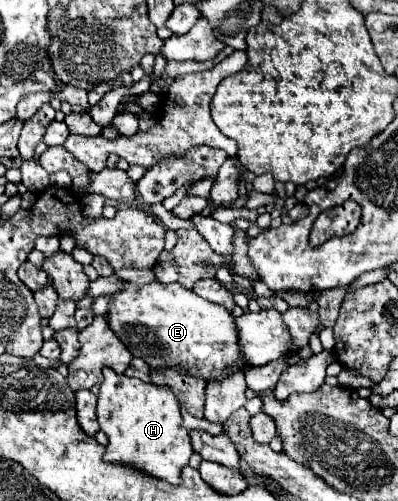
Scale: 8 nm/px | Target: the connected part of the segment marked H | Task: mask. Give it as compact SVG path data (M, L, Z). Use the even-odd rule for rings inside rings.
M104 368L102 374L104 382L100 384L98 394L98 424L108 436L104 460L122 462L170 484L180 484L180 470L192 456L192 444L188 430L182 426L180 404L174 392L170 392L170 388L158 388L152 382L116 374L112 368Z

